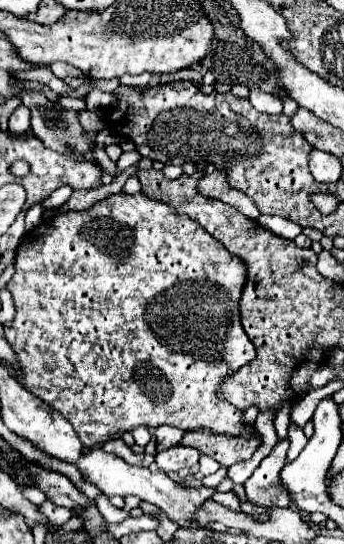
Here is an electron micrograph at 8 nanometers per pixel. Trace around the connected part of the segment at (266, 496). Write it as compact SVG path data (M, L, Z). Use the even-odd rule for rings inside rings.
M283 439L272 449L271 453L261 461L255 473L245 481L245 491L251 503L259 507L289 507L289 497L283 489L271 489L271 485L279 485L279 469L286 463L289 441Z

